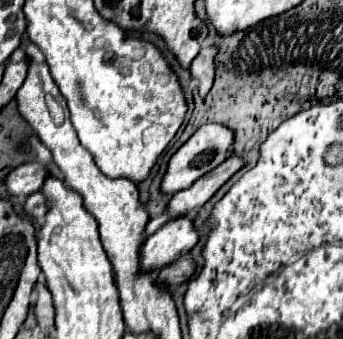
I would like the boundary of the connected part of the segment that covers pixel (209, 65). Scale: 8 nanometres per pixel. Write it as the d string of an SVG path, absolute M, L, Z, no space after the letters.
M204 46L190 66L192 76L200 82L198 90L200 90L202 98L208 94L208 90L212 88L212 82L214 82L214 58L216 58L216 54L218 54L216 46Z

